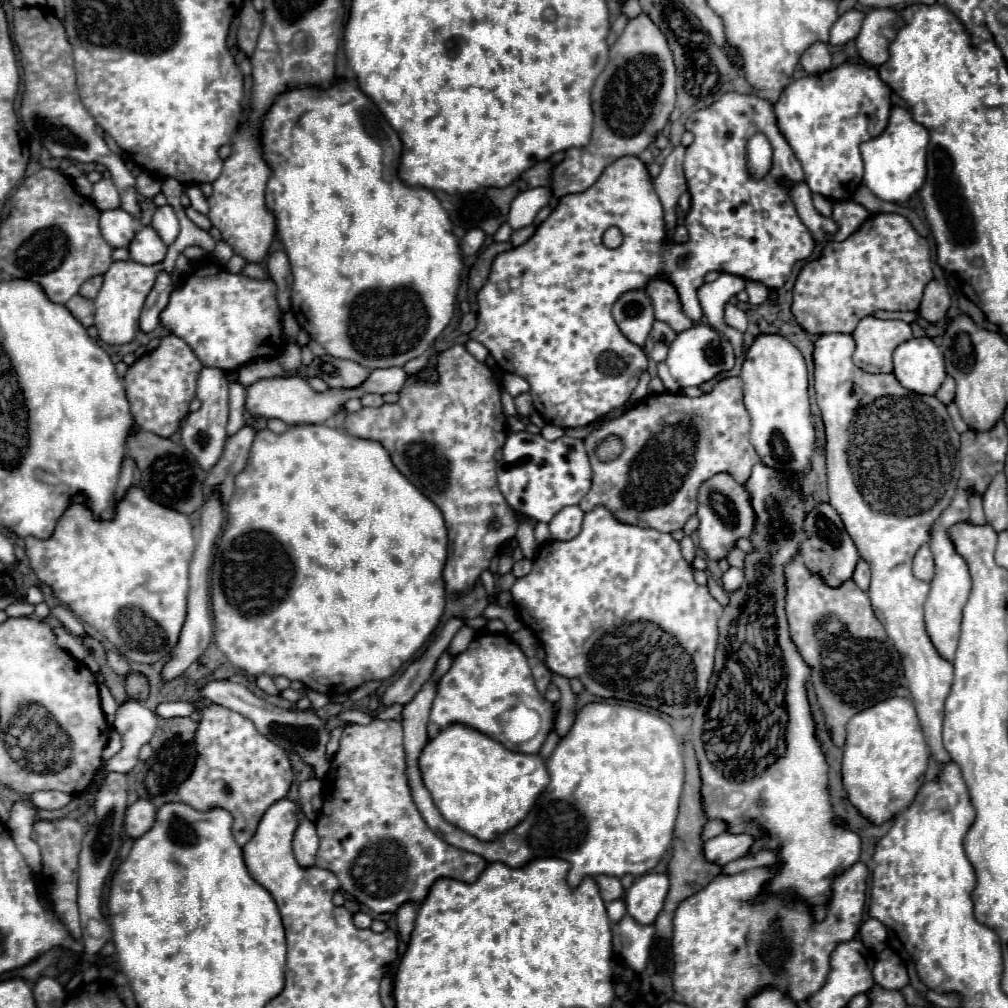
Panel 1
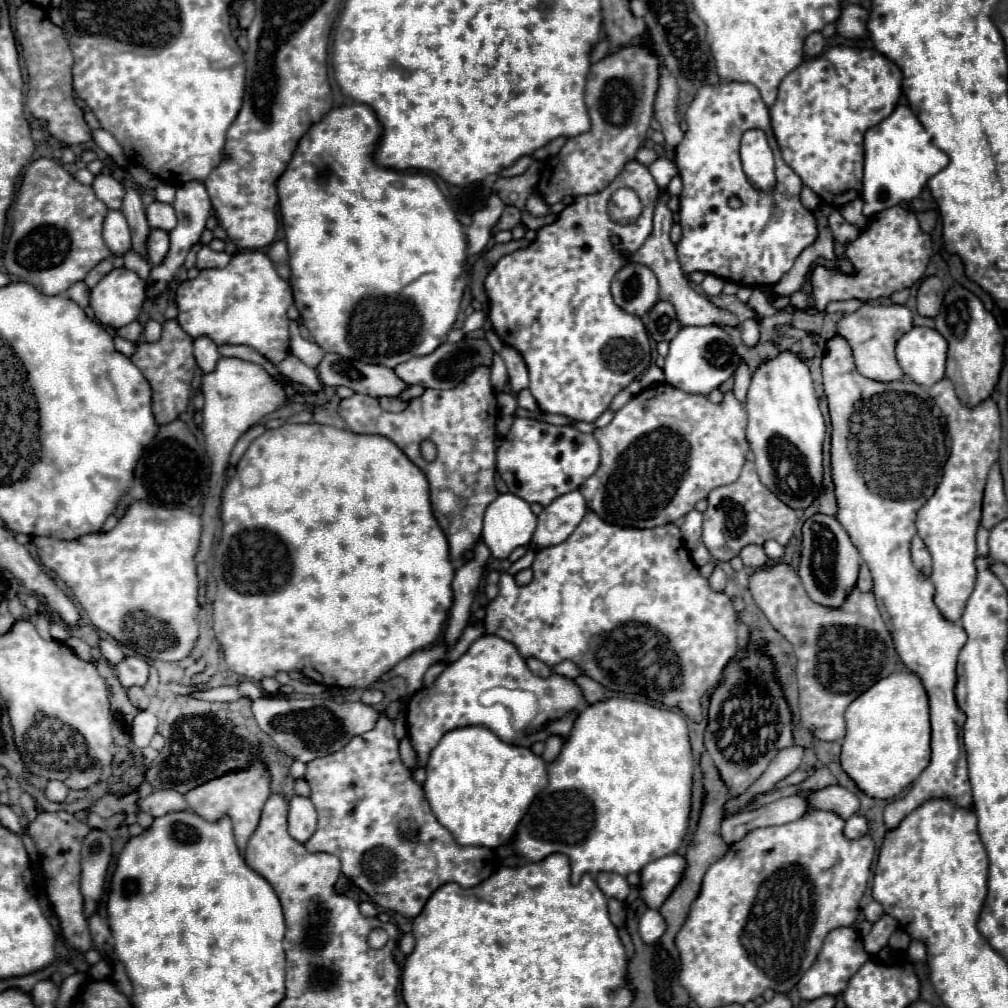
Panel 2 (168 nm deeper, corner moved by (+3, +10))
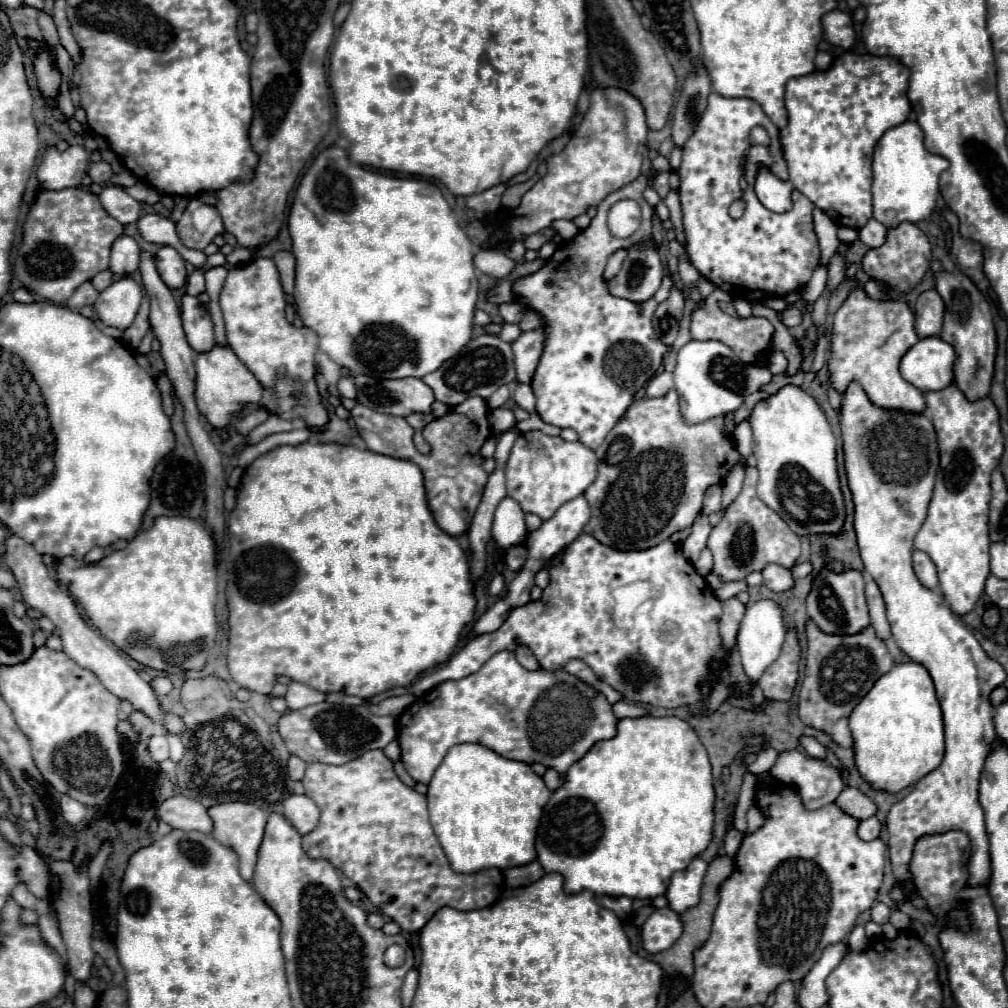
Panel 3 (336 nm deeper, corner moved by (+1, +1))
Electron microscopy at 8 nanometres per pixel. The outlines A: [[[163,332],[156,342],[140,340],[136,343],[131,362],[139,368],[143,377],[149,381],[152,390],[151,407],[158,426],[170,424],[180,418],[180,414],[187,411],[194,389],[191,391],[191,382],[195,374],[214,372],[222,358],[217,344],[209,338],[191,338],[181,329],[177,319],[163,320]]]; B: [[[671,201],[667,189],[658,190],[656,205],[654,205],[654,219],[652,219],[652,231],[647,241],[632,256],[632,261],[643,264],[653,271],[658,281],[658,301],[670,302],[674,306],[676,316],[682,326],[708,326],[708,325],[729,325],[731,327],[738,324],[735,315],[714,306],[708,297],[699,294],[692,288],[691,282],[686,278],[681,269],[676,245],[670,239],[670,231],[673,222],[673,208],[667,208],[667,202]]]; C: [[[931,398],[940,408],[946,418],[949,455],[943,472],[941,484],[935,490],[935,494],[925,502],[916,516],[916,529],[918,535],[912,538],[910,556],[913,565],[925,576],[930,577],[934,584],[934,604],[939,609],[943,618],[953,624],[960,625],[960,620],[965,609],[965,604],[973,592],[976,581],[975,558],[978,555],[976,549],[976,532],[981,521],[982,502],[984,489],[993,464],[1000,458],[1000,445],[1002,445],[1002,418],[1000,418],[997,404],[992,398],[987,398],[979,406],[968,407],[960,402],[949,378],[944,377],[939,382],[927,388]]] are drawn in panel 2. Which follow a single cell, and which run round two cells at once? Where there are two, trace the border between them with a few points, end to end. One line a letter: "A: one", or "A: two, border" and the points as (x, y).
A: two, border (194, 339), (192, 341), (192, 354), (197, 372)
B: one
C: two, border (917, 535), (921, 538), (931, 558), (930, 576)

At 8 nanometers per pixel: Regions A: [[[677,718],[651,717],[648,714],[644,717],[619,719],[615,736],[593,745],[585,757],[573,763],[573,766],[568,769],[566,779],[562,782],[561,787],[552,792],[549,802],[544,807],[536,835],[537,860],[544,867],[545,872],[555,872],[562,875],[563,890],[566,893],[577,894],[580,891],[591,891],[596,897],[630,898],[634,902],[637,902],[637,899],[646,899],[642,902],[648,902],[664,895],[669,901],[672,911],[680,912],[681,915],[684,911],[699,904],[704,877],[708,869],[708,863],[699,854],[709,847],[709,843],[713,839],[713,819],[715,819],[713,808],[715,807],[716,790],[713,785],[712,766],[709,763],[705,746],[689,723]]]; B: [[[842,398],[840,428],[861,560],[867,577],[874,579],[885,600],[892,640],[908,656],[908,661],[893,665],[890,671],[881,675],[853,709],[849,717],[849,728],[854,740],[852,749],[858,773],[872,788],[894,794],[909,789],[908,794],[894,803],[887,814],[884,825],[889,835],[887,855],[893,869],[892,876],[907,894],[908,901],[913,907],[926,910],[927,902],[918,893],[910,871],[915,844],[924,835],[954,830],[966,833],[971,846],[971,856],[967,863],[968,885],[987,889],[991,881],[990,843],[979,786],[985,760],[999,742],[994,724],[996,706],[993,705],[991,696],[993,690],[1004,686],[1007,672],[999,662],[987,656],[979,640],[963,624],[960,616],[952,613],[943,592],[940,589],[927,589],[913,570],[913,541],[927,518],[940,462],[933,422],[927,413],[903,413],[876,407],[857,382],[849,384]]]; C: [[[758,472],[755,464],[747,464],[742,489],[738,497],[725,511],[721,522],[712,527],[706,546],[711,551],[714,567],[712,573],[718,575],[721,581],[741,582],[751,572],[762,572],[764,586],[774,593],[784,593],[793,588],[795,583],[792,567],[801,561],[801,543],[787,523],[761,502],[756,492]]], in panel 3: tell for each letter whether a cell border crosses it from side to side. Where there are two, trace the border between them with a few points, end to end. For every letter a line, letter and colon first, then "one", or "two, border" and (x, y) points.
A: two, border (698, 856), (670, 877), (668, 887), (664, 892), (665, 895)
B: two, border (908, 660), (920, 662), (932, 678), (942, 712), (944, 739), (940, 763), (910, 789)
C: two, border (790, 570), (781, 564), (769, 563), (761, 571)

